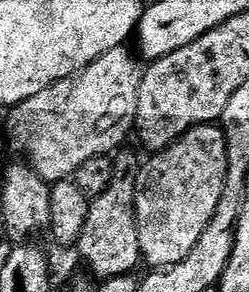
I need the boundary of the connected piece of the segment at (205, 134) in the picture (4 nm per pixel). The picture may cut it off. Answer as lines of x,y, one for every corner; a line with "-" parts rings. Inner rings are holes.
216,123
196,125
179,137
169,149
161,149
149,157
152,158
141,164
136,184
136,226
140,255
143,264
152,265
148,267
153,270
169,269
174,263
182,263
182,259
194,251
194,243
202,239
202,231
206,231
210,219
214,219
214,211
218,211
218,199
222,199
228,170
224,130

